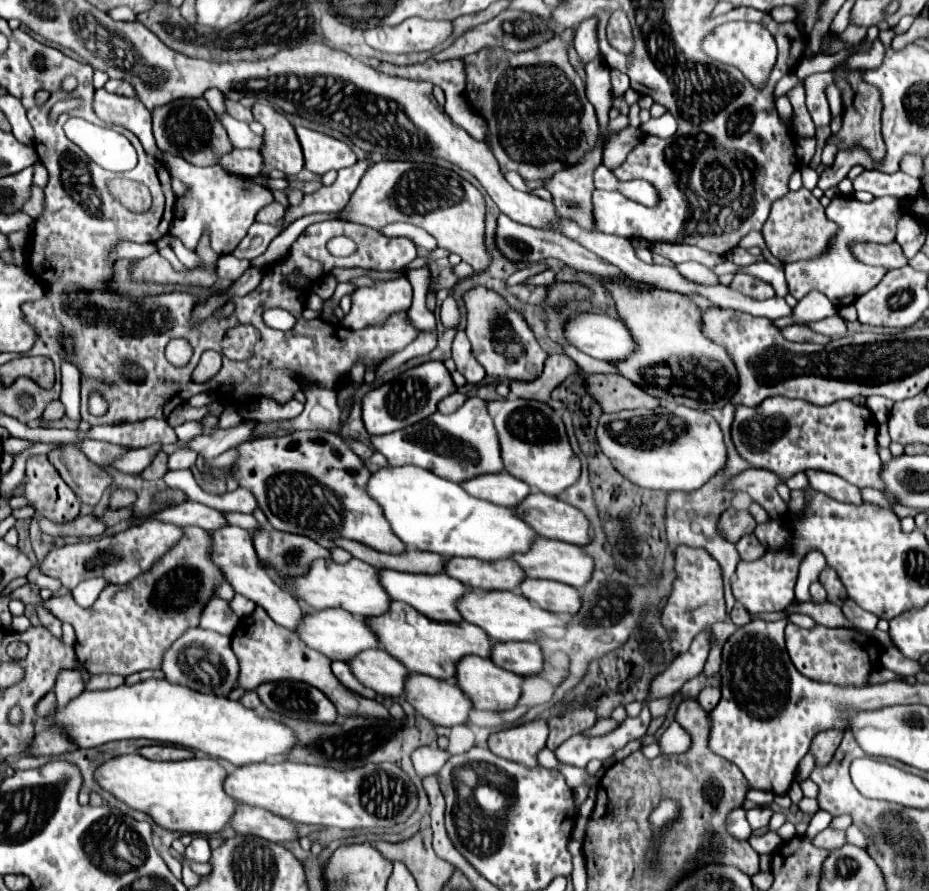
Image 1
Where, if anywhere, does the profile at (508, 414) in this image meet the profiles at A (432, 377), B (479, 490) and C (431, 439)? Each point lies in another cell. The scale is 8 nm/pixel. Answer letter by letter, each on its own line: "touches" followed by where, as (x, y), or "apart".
A: apart
B: touches (518, 478)
C: touches (496, 434)

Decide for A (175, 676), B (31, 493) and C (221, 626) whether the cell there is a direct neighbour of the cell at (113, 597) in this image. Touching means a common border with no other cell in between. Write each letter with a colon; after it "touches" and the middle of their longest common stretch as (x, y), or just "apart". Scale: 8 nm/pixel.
A: touches (172, 642)
B: apart
C: touches (201, 610)

